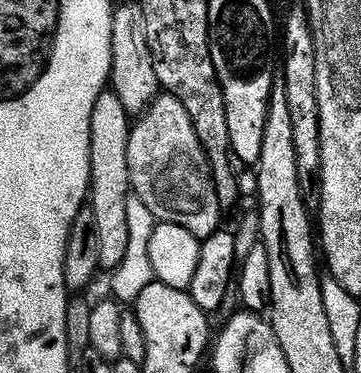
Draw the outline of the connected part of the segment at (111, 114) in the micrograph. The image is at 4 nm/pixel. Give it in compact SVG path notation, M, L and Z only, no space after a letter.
M105 90L98 94L94 110L90 110L90 174L87 203L94 214L94 230L98 234L98 262L101 269L117 268L126 254L126 198L130 195L126 142L130 113L118 102L118 94Z

